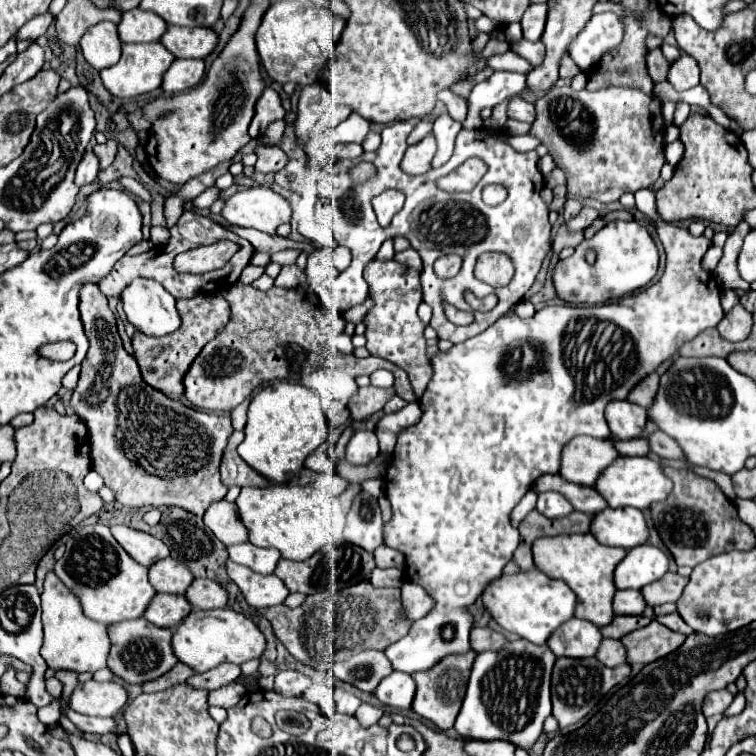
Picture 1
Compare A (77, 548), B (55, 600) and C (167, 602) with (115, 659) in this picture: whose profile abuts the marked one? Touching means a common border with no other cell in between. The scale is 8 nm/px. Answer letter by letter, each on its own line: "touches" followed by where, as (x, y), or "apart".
A: touches (125, 620)
B: touches (110, 646)
C: touches (155, 624)

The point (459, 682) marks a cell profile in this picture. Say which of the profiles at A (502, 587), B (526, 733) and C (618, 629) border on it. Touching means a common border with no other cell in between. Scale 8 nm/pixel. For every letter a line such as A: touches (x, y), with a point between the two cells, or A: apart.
A: apart
B: touches (465, 692)
C: apart

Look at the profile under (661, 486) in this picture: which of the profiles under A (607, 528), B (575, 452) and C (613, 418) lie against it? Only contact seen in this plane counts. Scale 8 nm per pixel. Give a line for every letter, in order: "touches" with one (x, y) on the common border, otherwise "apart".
A: touches (625, 506)
B: touches (605, 469)
C: apart

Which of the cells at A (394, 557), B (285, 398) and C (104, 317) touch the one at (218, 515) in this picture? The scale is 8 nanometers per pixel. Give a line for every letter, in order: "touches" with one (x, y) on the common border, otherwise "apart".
A: apart
B: apart
C: touches (210, 505)

